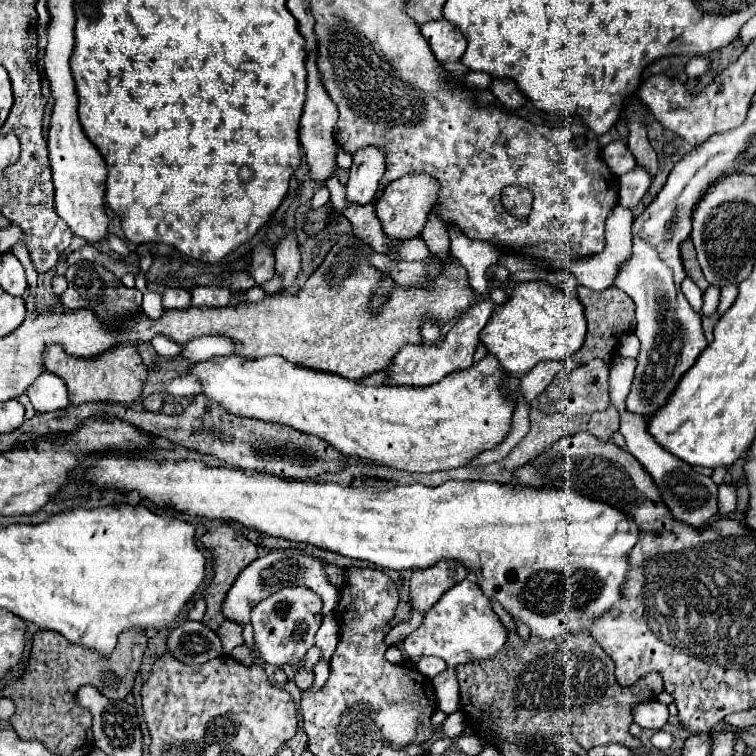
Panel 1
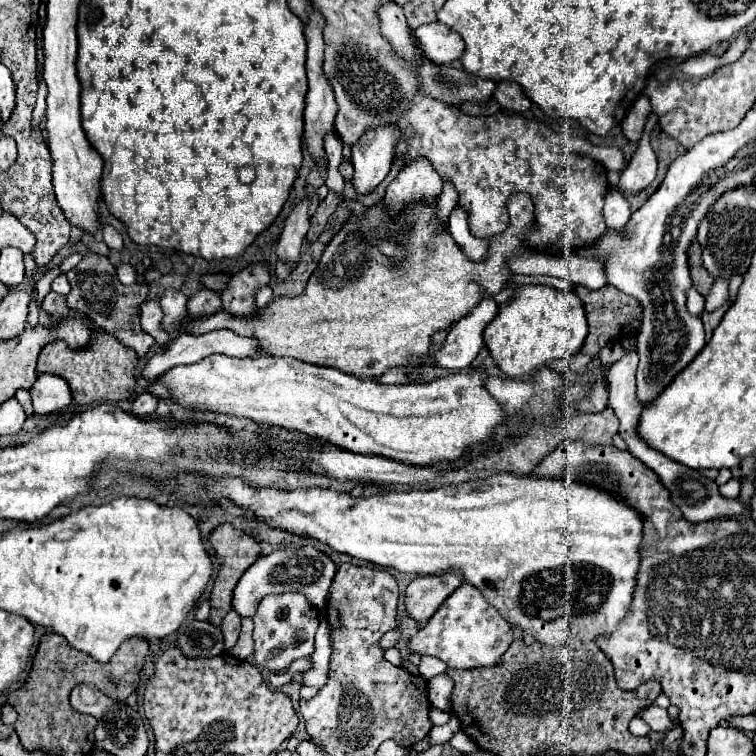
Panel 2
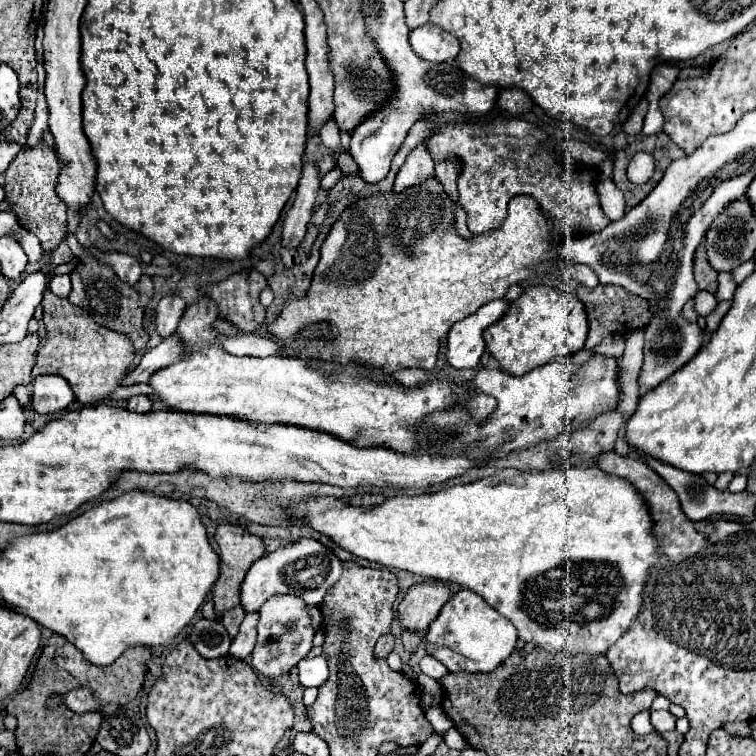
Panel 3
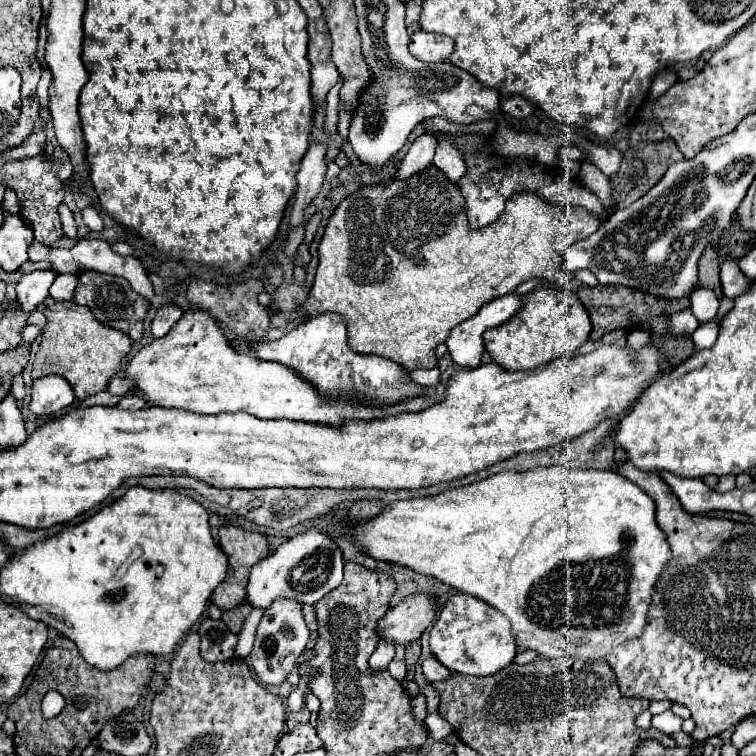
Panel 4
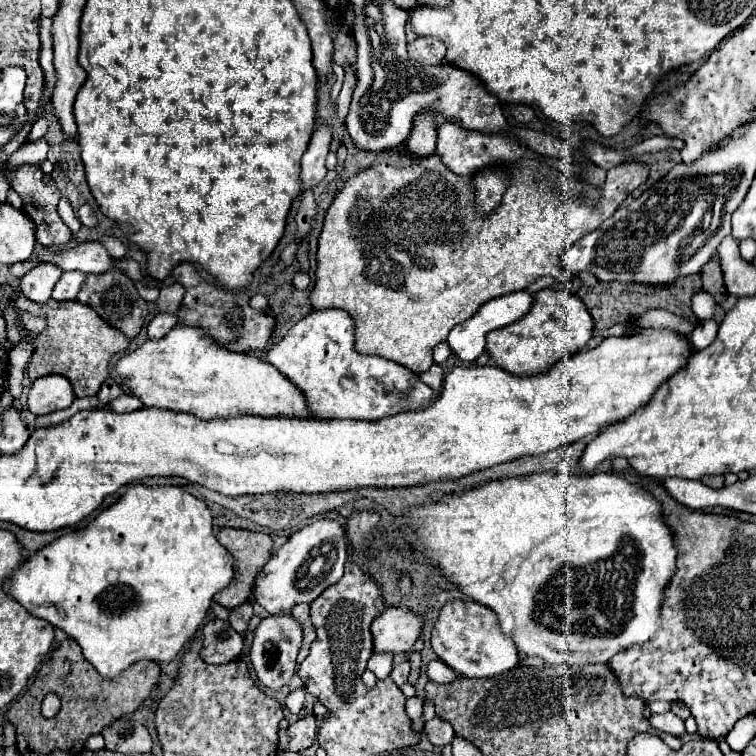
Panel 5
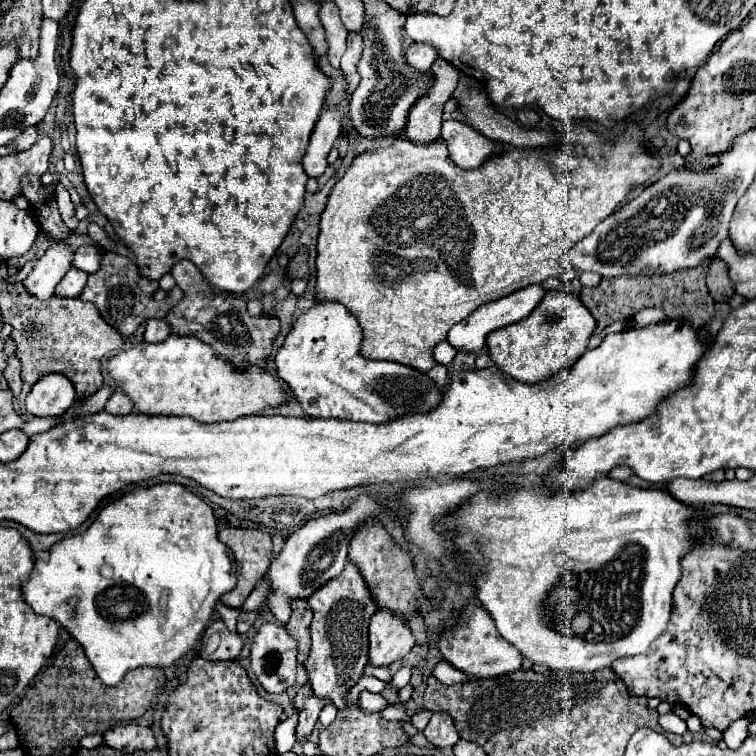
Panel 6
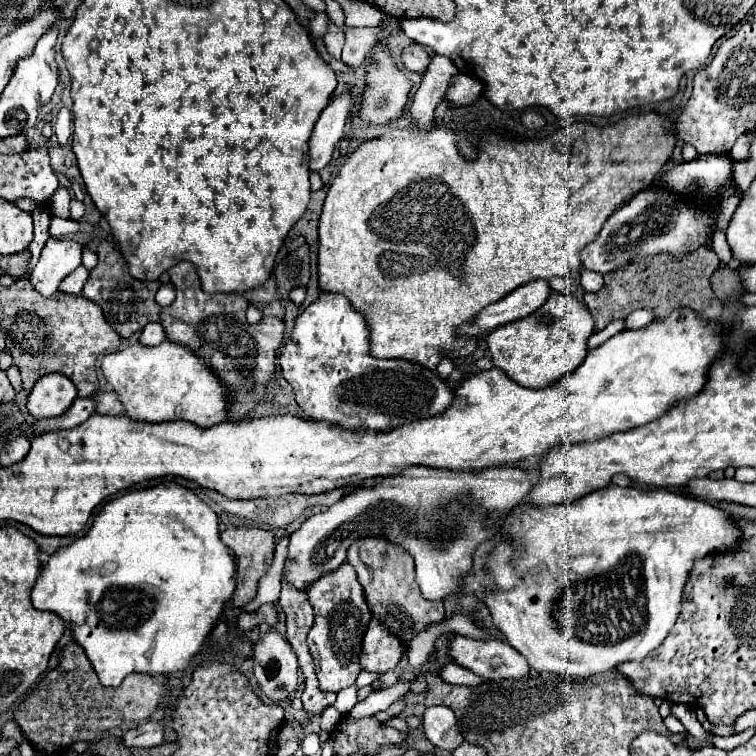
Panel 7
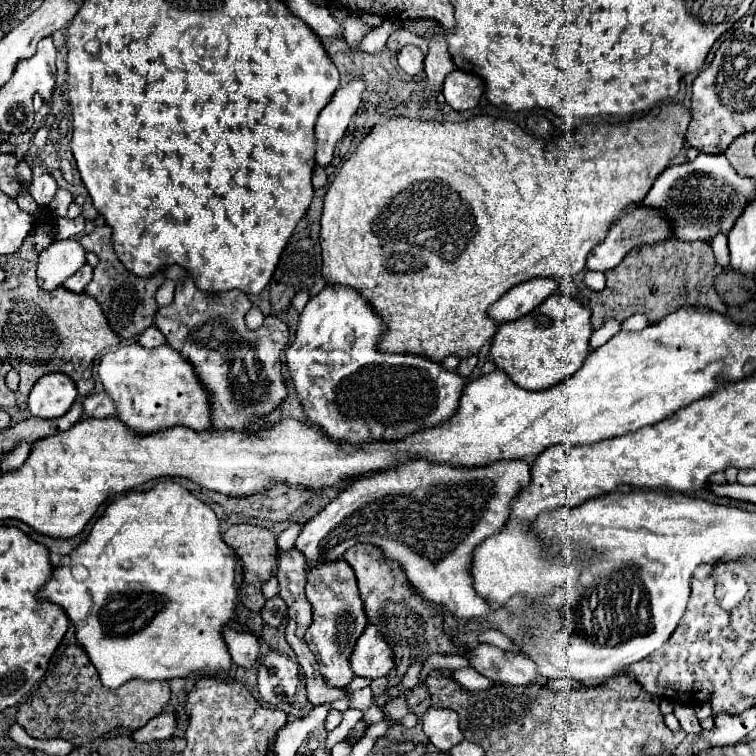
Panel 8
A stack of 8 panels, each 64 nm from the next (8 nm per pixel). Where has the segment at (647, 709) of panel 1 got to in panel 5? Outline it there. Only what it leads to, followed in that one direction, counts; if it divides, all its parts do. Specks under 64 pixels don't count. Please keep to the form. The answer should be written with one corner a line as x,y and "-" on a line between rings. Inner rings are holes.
664,712
664,714
652,714
650,724
662,732
680,736
684,734
684,720
680,720
674,712

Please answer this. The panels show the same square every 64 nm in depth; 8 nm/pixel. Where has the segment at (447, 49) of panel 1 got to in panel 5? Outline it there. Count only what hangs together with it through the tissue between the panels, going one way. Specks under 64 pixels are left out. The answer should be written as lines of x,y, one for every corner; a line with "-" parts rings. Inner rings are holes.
418,36
408,42
408,54
412,56
412,60
424,66
440,64
446,56
446,44
434,36

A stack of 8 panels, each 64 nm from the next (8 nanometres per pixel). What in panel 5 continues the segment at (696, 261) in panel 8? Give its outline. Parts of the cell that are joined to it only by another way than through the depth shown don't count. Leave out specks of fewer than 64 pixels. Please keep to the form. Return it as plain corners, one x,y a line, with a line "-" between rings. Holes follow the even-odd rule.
700,274
696,276
688,276
688,278
680,278
676,280
678,284
672,284
668,288
648,288
648,286
640,286
640,284
632,284
630,286
630,292
622,290
618,282
614,284
600,284
596,288
586,288
582,286
578,290
578,296
580,300
586,304
588,312
592,314
594,318
594,336
600,336
604,330
608,330
610,326
614,324
620,324
620,322
630,322
630,320
636,320
640,318
644,312
648,310
654,310
654,308
662,308
662,310
668,310
672,314
678,314
678,316
684,316
688,320
692,320
694,324
698,324
698,318
694,316
692,308
690,308
690,300
696,292
702,290
702,280
700,280

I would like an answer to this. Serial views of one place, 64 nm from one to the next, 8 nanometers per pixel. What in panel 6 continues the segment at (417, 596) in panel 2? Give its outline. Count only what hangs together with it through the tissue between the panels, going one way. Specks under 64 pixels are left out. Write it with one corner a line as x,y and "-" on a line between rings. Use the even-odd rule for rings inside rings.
378,610
370,620
370,664
382,666
404,658
416,644
410,626
390,610

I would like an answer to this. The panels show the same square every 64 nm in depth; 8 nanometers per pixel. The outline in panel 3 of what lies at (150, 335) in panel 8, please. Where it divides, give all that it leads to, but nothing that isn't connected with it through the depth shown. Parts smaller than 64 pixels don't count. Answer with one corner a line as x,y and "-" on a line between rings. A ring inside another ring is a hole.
168,294
158,302
154,324
162,338
176,334
176,328
178,328
178,322
180,322
184,310
186,310
186,302
176,294

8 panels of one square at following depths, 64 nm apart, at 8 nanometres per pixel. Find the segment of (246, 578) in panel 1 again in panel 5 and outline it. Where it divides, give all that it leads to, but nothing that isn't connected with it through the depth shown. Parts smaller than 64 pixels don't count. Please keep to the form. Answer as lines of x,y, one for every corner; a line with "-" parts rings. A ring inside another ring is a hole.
316,520
310,526
294,532
280,548
272,554
272,558
264,564
264,568
256,574
252,584
252,598
266,612
282,612
284,608
292,608
294,604
316,600
328,586
336,584
342,578
346,564
346,532
336,520

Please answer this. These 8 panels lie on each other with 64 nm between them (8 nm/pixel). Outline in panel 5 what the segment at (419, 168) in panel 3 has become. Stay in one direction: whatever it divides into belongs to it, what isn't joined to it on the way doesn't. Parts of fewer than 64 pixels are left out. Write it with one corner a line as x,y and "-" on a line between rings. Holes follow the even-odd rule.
424,112
414,120
414,130
408,138
408,152
414,158
424,158
432,156
436,152
436,136
438,136
438,126
434,122
432,112

